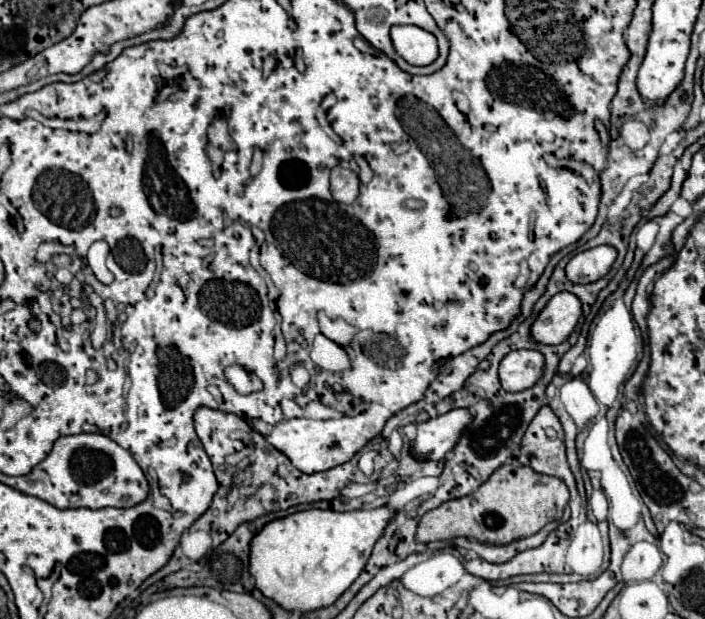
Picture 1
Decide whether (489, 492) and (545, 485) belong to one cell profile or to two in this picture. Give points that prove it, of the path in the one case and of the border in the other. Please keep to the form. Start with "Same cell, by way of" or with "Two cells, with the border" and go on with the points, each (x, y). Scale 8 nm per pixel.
Same cell, by way of (517, 487)

